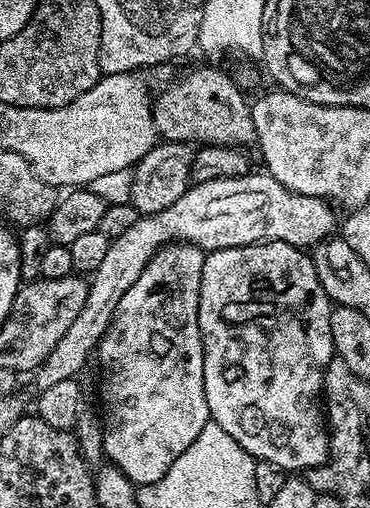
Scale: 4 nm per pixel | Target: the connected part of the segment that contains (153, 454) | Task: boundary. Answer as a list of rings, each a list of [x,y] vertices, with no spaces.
[[[173,243],[164,246],[146,263],[134,285],[112,312],[112,322],[98,346],[104,382],[100,397],[104,400],[102,428],[104,457],[120,469],[136,487],[157,483],[170,471],[174,459],[198,439],[210,419],[204,390],[204,344],[198,327],[198,299],[202,287],[205,250],[197,245]]]

